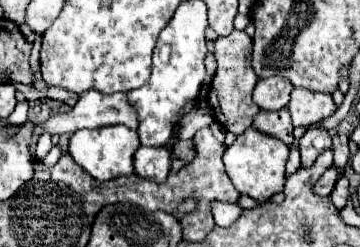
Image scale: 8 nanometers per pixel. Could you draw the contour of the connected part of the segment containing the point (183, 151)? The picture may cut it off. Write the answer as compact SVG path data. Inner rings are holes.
M179 140L175 142L175 148L173 148L175 156L179 160L185 160L185 162L191 162L195 158L195 146L193 146L193 140Z

